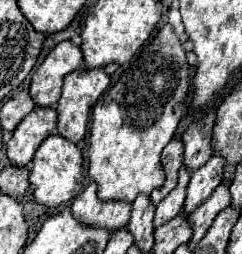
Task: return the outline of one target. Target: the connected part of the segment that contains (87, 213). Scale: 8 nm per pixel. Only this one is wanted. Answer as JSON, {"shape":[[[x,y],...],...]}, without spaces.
{"shape":[[[90,182],[72,202],[74,216],[84,224],[104,226],[104,228],[118,228],[126,226],[130,220],[130,202],[124,200],[108,200],[102,202],[96,196],[96,184]]]}

